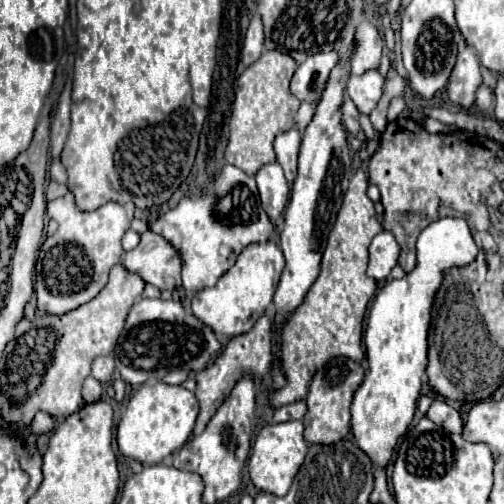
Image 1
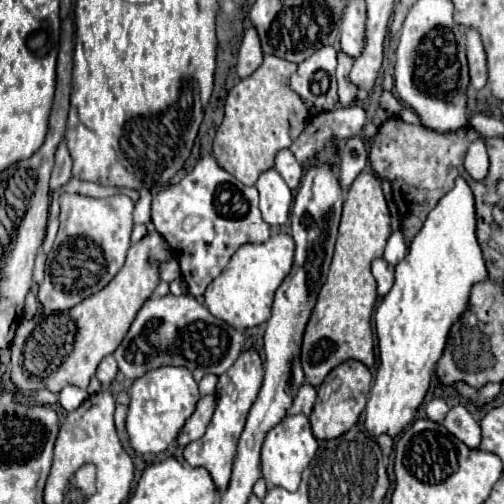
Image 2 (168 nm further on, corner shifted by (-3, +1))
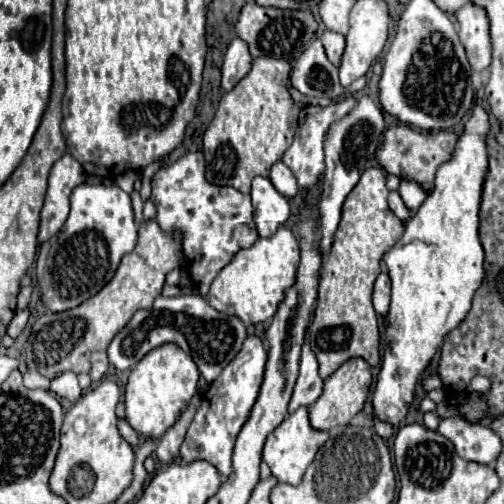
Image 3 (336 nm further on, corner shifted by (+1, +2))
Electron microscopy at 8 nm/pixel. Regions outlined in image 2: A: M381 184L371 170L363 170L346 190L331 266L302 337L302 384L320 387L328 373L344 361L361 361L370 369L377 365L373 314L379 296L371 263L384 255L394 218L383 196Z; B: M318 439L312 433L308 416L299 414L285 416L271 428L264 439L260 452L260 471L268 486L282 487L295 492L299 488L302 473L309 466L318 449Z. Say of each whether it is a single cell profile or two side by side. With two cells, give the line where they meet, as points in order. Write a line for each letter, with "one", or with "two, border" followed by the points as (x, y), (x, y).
A: one
B: one

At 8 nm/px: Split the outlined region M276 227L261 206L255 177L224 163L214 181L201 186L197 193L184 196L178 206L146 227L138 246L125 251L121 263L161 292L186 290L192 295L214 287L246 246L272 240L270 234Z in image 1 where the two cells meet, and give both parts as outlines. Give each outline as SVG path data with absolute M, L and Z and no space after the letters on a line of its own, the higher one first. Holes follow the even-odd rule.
M224 163L214 181L201 186L197 189L197 193L184 196L178 202L178 206L168 210L166 214L159 215L158 219L154 220L152 226L148 228L162 236L178 252L179 259L182 259L181 290L182 292L186 290L189 292L188 295L192 295L204 288L214 287L218 279L234 266L238 255L246 246L272 240L273 236L270 234L276 227L276 224L268 219L266 211L261 206L255 177L247 176L244 171L235 168L233 164Z
M146 227L145 232L141 233L141 239L134 250L125 251L125 255L121 263L130 273L139 274L139 276L147 284L153 284L155 288L159 288L161 292L172 291L173 293L180 292L182 287L181 269L182 259L179 259L179 254L170 243Z

